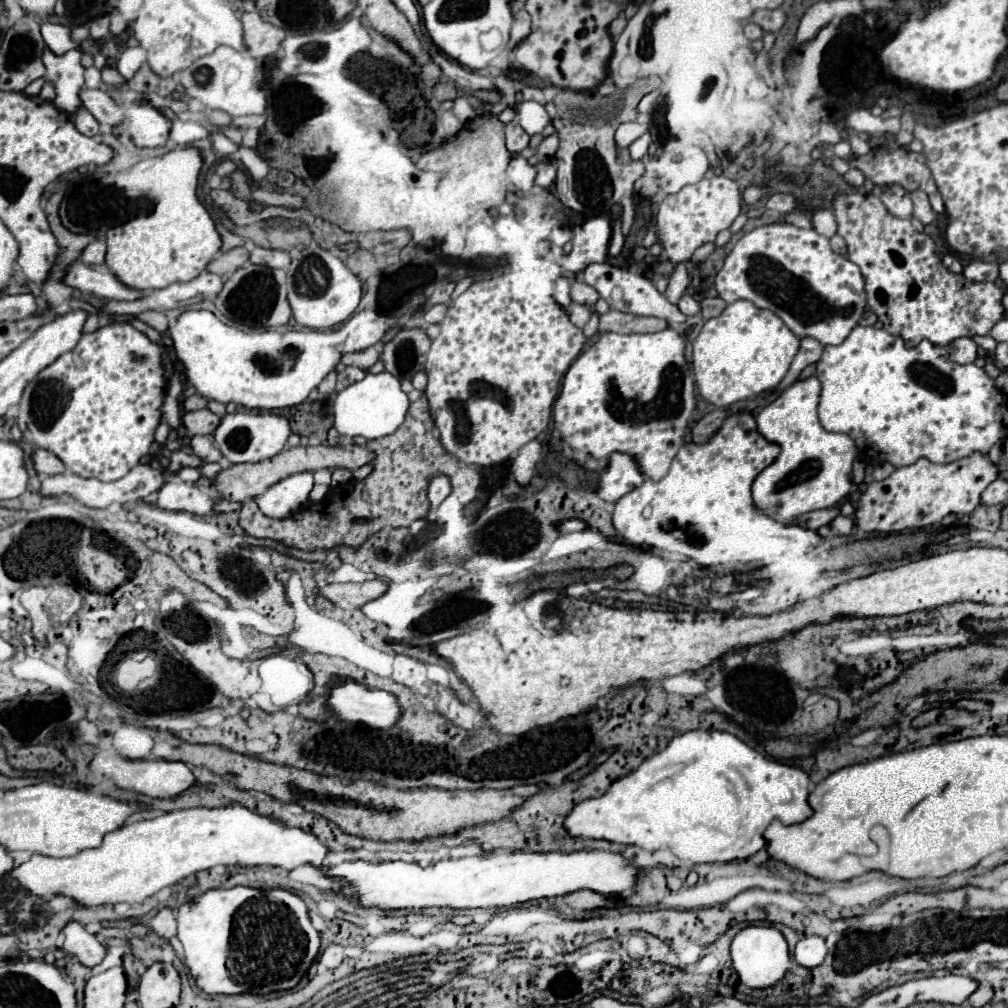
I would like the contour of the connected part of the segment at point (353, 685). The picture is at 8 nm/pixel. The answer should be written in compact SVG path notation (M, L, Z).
M336 678L330 686L330 694L326 700L326 706L332 714L336 714L340 720L350 724L364 724L374 730L390 730L402 716L402 708L394 694L386 690L368 688L364 684L358 684L352 678Z

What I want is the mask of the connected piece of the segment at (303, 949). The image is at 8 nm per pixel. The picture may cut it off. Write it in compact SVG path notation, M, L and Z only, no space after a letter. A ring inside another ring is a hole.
M248 886L208 890L178 908L178 938L184 944L190 974L206 994L272 994L292 990L308 974L320 952L320 934L310 922L304 900L280 888L270 890L270 896Z

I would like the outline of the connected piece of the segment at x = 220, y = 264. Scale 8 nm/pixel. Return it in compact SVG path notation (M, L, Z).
M240 246L240 248L234 248L230 252L218 254L208 264L208 270L214 272L214 274L228 274L228 272L234 272L236 268L240 268L246 260L248 260L248 248L246 246Z

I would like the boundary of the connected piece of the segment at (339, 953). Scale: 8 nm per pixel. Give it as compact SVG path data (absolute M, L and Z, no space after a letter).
M338 944L328 946L320 956L320 964L324 964L326 968L336 968L342 964L342 960L344 960L344 948Z

